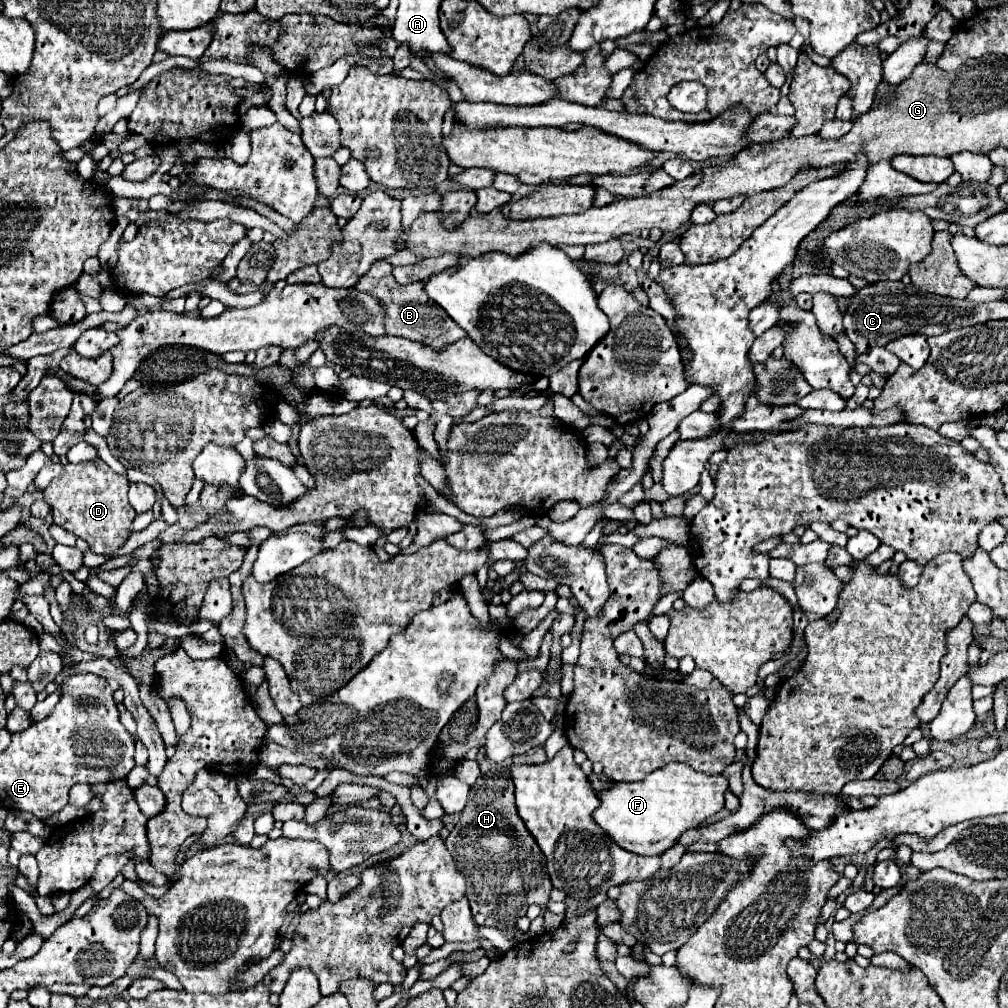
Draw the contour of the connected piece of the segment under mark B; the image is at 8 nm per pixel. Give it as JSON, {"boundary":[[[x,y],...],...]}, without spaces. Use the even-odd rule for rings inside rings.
{"boundary":[[[376,261],[376,265],[372,265],[372,269],[356,285],[356,289],[378,297],[380,303],[384,305],[384,309],[386,309],[384,325],[386,325],[388,335],[398,335],[398,337],[406,337],[406,339],[414,339],[414,341],[426,341],[426,345],[436,345],[438,349],[464,337],[464,331],[454,321],[450,321],[450,317],[446,313],[442,313],[442,307],[438,307],[426,295],[424,287],[422,289],[420,287],[422,285],[418,285],[418,283],[410,283],[410,285],[396,283],[392,277],[392,265],[388,261]]]}

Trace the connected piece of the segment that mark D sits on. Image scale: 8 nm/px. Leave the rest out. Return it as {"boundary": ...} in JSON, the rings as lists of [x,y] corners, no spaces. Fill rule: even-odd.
{"boundary":[[[92,459],[86,463],[68,463],[56,481],[52,481],[43,491],[44,500],[52,507],[54,523],[62,529],[82,537],[94,553],[114,553],[118,551],[130,531],[130,523],[136,511],[128,503],[128,479],[116,475],[102,459]]]}

